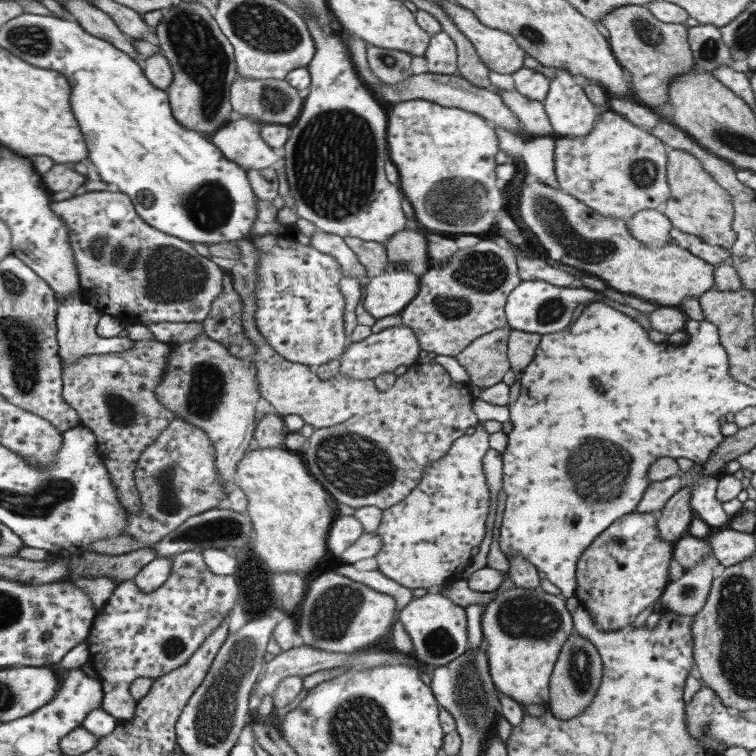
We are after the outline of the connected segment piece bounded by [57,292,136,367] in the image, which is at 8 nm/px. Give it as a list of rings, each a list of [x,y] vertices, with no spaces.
[[[83,293],[68,296],[64,302],[61,302],[59,312],[57,315],[58,322],[58,340],[60,341],[60,355],[62,362],[65,364],[73,364],[78,362],[84,356],[91,356],[97,354],[111,354],[112,352],[119,352],[129,350],[136,344],[136,340],[131,338],[116,336],[115,338],[102,337],[97,332],[97,325],[100,323],[102,314],[98,308],[95,308],[87,301]]]

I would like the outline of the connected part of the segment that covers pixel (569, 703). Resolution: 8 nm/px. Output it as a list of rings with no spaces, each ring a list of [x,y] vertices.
[[[577,636],[570,638],[565,643],[552,674],[550,702],[547,707],[557,718],[563,720],[581,716],[597,692],[601,675],[601,660],[591,642]]]

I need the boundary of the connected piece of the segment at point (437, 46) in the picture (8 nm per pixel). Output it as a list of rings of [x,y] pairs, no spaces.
[[[443,31],[432,36],[432,43],[424,58],[429,73],[455,75],[460,70],[456,42],[448,32]]]

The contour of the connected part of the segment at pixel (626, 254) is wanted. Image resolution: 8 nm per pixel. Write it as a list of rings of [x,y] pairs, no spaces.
[[[532,173],[525,177],[521,186],[519,217],[535,234],[537,240],[548,252],[549,260],[582,269],[591,276],[601,278],[607,286],[623,294],[633,294],[658,306],[677,307],[684,298],[699,298],[713,286],[714,266],[693,256],[688,250],[672,242],[658,249],[648,248],[631,235],[625,220],[615,216],[601,216],[577,197],[561,189],[543,185]]]

